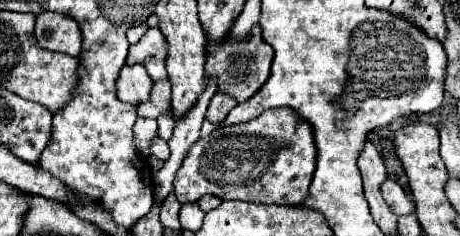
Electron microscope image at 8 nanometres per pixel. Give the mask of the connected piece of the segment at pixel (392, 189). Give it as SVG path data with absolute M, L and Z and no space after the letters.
M385 179L381 183L381 193L385 203L391 207L395 215L409 215L415 211L415 203L405 195L405 191L393 179Z

